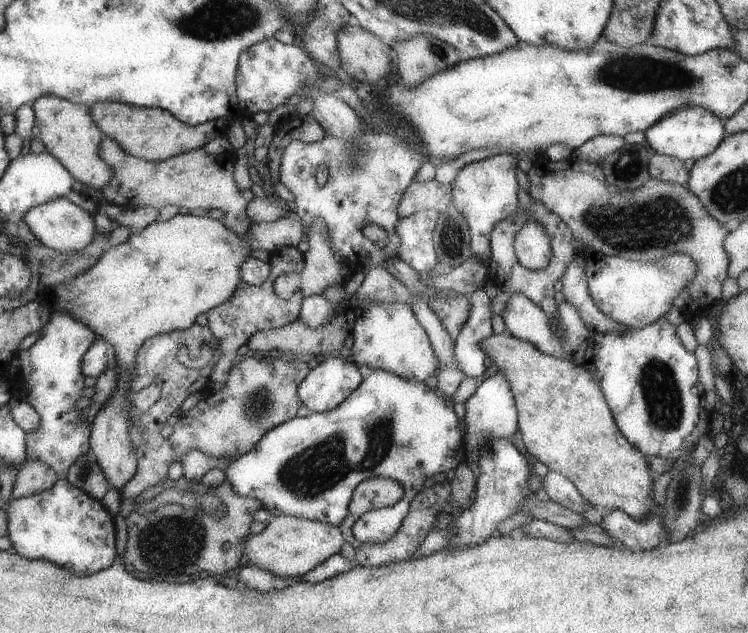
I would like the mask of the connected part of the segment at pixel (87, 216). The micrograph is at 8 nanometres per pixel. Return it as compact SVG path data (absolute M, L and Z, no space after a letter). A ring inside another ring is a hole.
M65 197L56 198L56 200L34 208L28 212L24 220L34 234L42 240L42 244L58 252L76 252L76 250L88 248L96 240L99 228L94 213Z

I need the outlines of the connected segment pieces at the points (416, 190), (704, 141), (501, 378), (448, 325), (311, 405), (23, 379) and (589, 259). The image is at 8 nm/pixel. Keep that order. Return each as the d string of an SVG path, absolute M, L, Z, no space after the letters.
M436 178L427 182L416 182L404 192L399 204L399 217L406 217L420 210L432 209L440 213L453 199L453 184L442 184Z
M694 106L692 108L680 108L676 112L670 112L664 116L658 124L646 130L646 143L656 152L672 158L685 161L687 159L703 159L719 148L726 138L725 124L720 117L706 108Z
M500 370L478 386L476 392L466 400L465 406L467 461L477 461L480 450L490 444L488 440L496 440L496 438L511 440L519 430L519 408L516 405L515 394L512 393L508 376Z
M448 290L448 292L452 293L453 297L445 298L444 294L438 295L436 298L430 299L428 304L430 310L440 318L440 322L442 322L444 330L450 334L450 338L456 341L470 316L470 302L467 297L456 291Z
M338 355L325 357L300 384L300 401L313 413L333 410L363 383L359 369Z
M52 311L51 321L41 331L41 337L35 344L22 350L17 355L11 366L11 374L13 374L13 383L22 384L22 394L27 400L38 410L42 416L42 424L36 432L28 433L28 455L29 460L42 460L48 466L52 466L62 478L68 478L72 466L78 462L84 454L88 454L92 450L92 434L94 432L95 418L86 418L84 412L74 408L76 402L83 397L84 388L87 388L87 376L84 375L84 358L91 351L92 346L96 343L99 336L82 320L74 318L69 312Z
M682 252L668 254L654 262L622 259L601 253L587 254L585 261L583 270L596 307L612 320L636 330L665 316L673 307L672 300L696 278L698 272L694 258Z

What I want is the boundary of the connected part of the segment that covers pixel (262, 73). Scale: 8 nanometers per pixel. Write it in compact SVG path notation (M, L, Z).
M273 37L246 48L239 57L238 66L235 77L238 85L238 112L243 118L252 118L258 112L271 113L276 107L287 103L293 94L304 98L304 84L312 84L323 79L318 72L318 65L312 62L312 57L308 56L299 43L283 44Z

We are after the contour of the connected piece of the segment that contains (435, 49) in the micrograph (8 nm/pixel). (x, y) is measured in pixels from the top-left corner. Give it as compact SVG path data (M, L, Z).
M414 36L392 45L397 55L397 73L408 88L424 84L430 76L448 70L460 62L460 56L450 44L434 36Z

